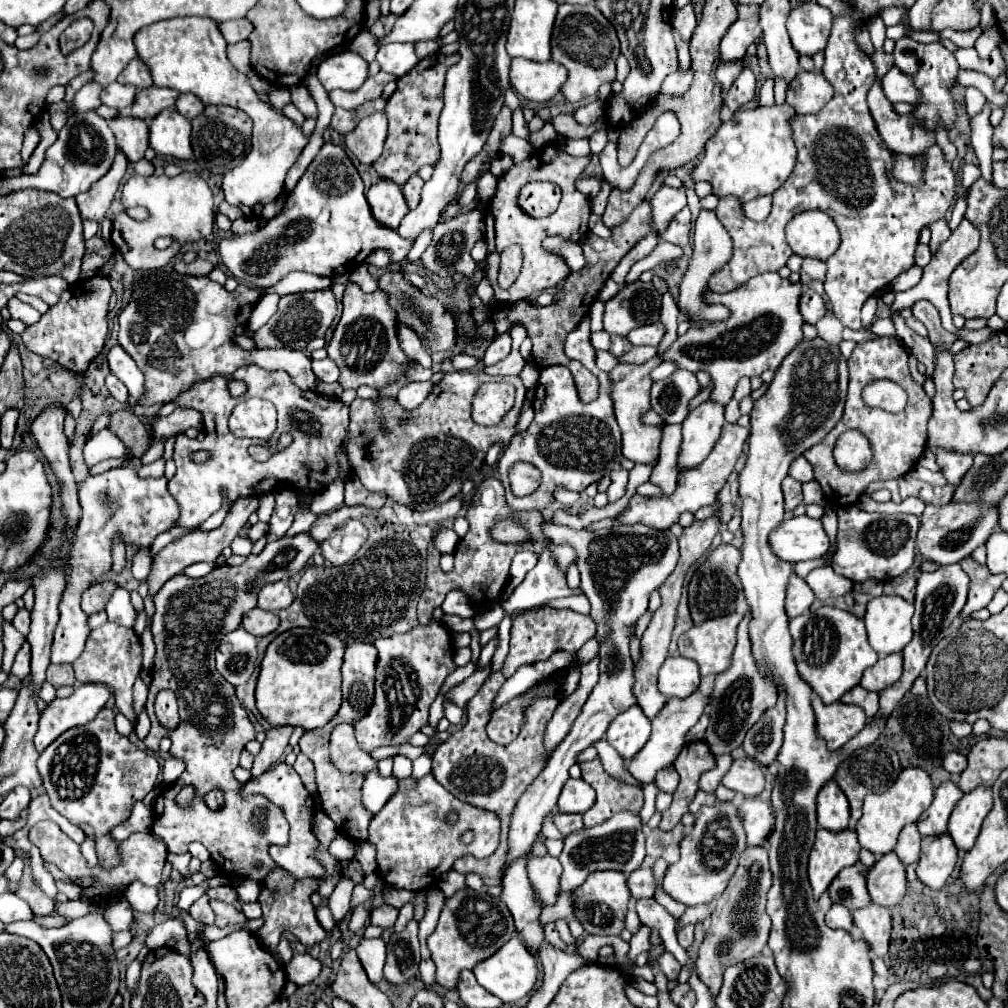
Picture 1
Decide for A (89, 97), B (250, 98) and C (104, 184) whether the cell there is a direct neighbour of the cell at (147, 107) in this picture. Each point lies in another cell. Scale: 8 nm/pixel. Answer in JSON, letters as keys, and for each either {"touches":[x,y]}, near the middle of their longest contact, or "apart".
{"A":"apart","B":{"touches":[167,87]},"C":"apart"}

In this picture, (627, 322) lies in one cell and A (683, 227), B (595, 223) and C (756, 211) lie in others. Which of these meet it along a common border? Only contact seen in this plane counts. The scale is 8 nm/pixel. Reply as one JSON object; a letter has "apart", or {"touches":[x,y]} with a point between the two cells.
{"A":"apart","B":"apart","C":"apart"}

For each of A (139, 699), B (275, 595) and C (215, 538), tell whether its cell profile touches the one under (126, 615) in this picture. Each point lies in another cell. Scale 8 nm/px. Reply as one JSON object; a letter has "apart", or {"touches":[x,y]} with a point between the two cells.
{"A":"apart","B":"apart","C":"apart"}

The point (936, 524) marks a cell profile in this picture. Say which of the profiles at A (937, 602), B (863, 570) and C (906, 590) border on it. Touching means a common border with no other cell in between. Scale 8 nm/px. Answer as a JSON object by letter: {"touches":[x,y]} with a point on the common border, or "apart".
{"A":{"touches":[948,564]},"B":{"touches":[916,534]},"C":{"touches":[921,555]}}

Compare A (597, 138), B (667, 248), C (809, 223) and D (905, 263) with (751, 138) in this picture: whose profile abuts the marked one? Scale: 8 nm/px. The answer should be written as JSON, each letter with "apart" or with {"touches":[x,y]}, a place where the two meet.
{"A":"apart","B":"apart","C":"apart","D":{"touches":[796,155]}}

